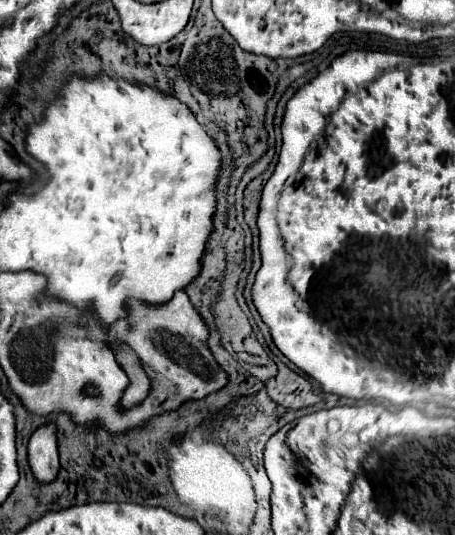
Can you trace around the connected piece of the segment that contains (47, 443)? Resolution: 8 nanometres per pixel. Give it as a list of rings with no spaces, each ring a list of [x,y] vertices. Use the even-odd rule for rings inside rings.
[[[45,424],[37,428],[29,440],[29,464],[35,478],[43,484],[51,482],[59,472],[59,440],[57,426]]]

